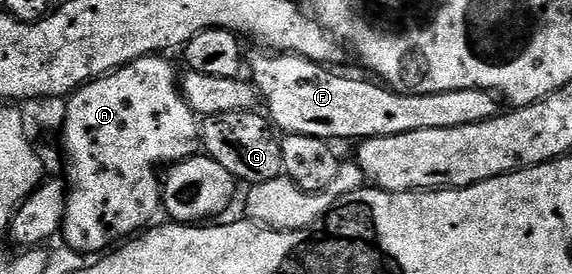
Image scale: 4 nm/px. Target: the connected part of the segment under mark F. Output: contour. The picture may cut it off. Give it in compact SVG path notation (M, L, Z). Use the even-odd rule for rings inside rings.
M258 52L249 55L248 74L255 86L271 123L283 135L299 134L300 136L316 136L327 140L334 138L383 138L384 136L400 136L404 132L424 132L424 128L460 128L464 124L480 123L492 119L500 112L499 99L493 91L480 89L453 90L436 94L398 94L381 83L348 78L336 74L327 65L314 62L310 58L301 58L298 54L281 52Z

